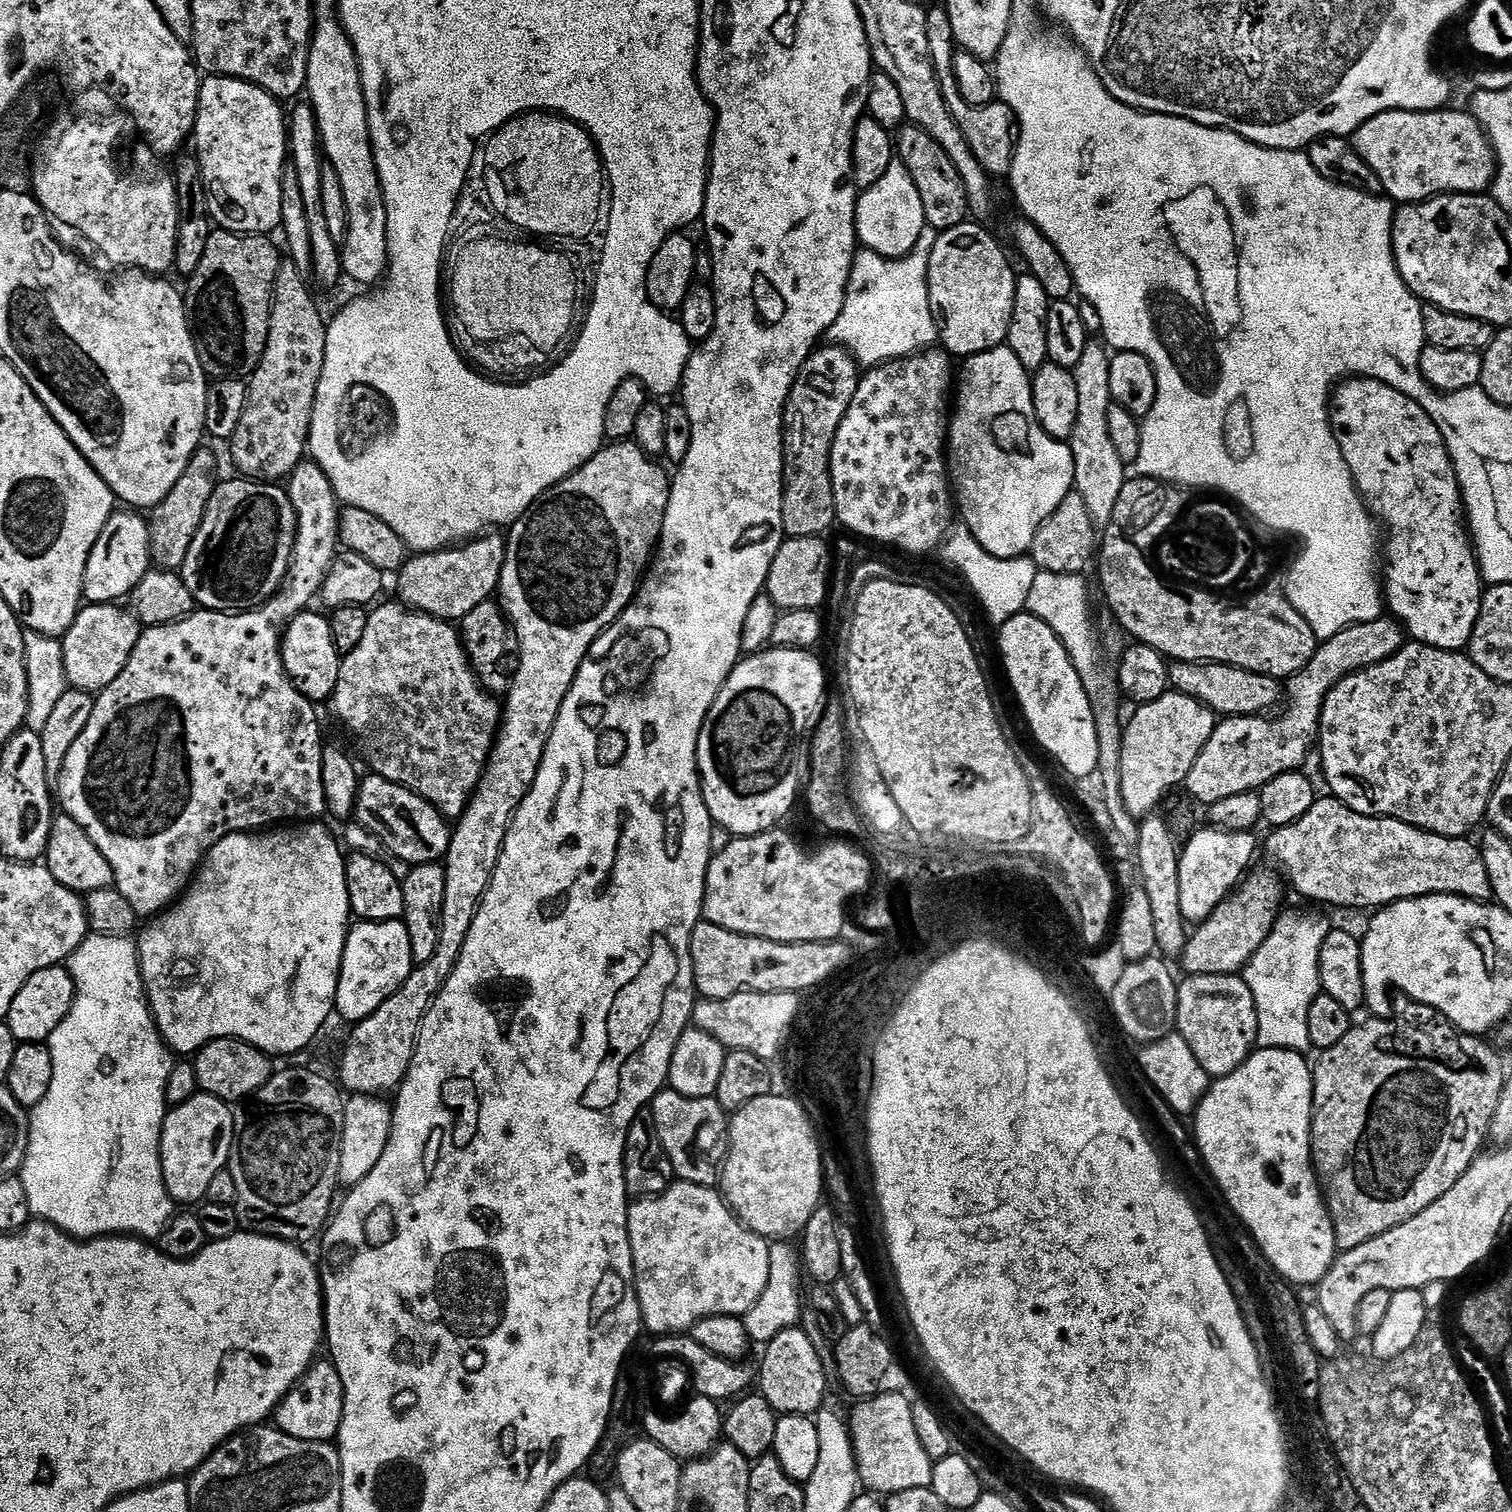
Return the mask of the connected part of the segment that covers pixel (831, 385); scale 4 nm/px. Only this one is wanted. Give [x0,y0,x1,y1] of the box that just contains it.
[784,346,862,537]

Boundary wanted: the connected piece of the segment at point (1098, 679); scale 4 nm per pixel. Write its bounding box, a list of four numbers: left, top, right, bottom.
[1027,571,1138,837]

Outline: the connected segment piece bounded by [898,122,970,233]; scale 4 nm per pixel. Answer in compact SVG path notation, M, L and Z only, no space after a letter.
M908 122L898 132L898 160L906 166L910 178L914 178L914 186L918 186L918 195L922 198L922 210L927 227L936 229L937 233L945 232L965 223L969 219L970 209L966 186L954 170L954 162L950 162L950 154L926 134L917 124Z

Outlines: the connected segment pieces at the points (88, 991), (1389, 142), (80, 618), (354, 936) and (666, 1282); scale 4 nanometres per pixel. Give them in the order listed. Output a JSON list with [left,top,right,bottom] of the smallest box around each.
[[18,936,174,1242],[1351,108,1498,205],[62,604,142,694],[336,919,413,1022],[628,1182,770,1334]]

